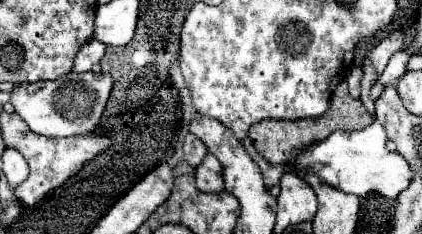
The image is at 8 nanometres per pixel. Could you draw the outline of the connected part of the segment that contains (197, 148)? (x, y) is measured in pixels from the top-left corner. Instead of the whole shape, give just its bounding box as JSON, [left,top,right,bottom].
[183,133,207,167]

